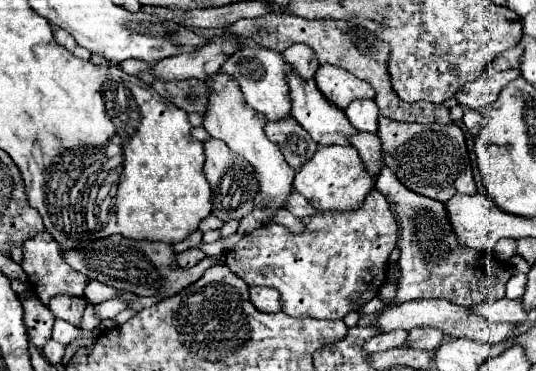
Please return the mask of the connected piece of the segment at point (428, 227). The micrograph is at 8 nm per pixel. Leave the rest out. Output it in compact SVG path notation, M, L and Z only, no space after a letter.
M382 165L382 173L376 179L376 189L386 197L394 213L398 223L398 247L402 251L398 259L402 279L398 281L398 293L392 303L412 299L446 299L460 307L472 307L482 301L498 301L504 297L506 283L514 271L506 265L506 273L492 273L492 279L488 279L478 265L478 251L462 247L456 241L444 203L406 189L386 165Z

